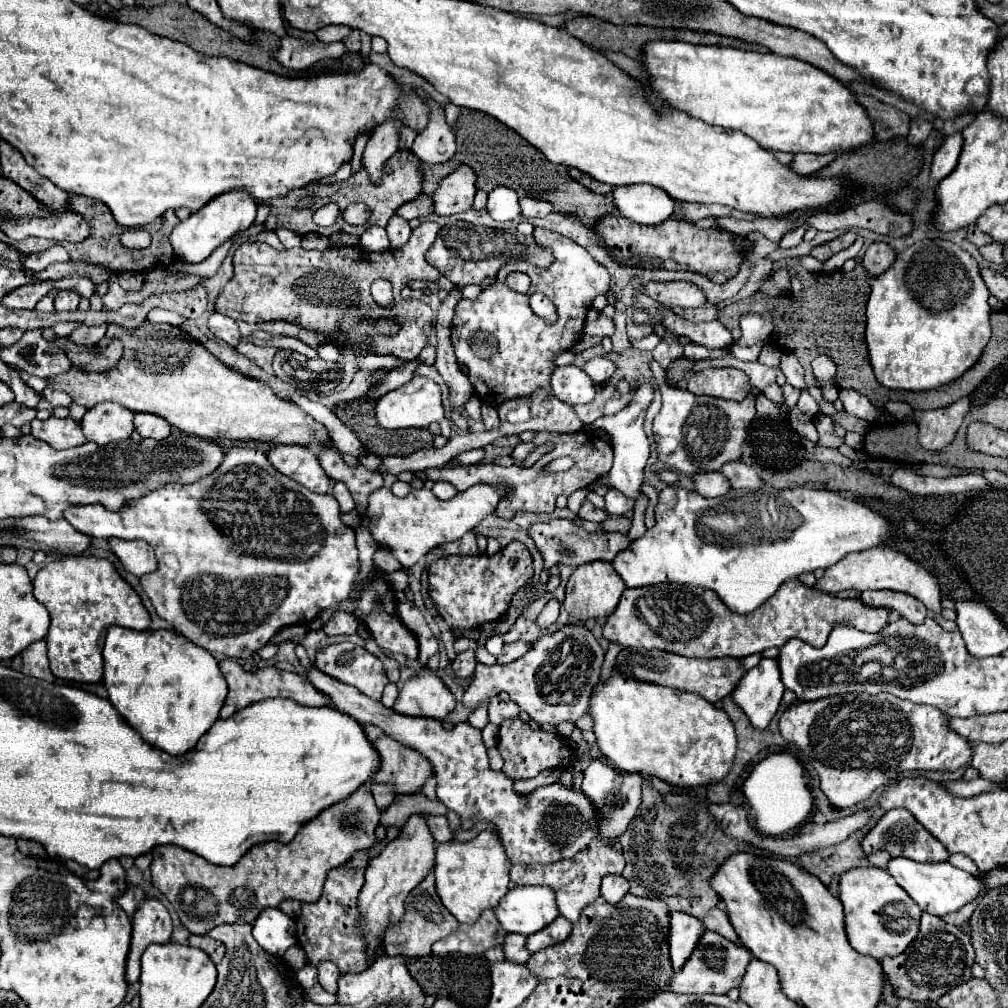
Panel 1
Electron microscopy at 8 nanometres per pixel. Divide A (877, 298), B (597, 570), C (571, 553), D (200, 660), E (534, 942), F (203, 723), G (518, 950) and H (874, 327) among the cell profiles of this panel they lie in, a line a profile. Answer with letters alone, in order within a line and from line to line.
A H
B
C
D F
E
G

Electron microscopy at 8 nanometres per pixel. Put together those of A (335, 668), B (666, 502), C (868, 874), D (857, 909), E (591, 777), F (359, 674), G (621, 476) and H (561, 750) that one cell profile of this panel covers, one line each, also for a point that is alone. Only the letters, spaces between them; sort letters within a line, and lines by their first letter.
A F
B
C D
E
G
H

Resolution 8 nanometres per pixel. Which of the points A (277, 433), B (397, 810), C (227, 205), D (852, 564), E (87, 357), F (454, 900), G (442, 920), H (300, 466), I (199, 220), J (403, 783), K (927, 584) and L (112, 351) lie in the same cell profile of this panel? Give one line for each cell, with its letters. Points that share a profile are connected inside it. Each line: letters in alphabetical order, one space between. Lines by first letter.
A
B
C I
D K
E L
F
G
H
J

